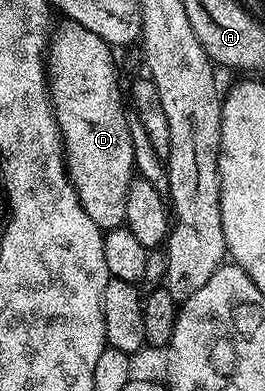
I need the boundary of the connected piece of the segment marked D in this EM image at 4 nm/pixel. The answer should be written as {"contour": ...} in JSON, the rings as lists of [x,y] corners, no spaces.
{"contour":[[[68,19],[62,20],[54,28],[47,50],[49,92],[53,99],[53,114],[57,117],[61,141],[65,144],[65,167],[69,170],[69,181],[75,187],[87,216],[102,231],[124,226],[127,187],[135,176],[127,105],[126,102],[125,105],[121,102],[121,81],[117,78],[117,61],[113,58],[113,53],[111,46],[99,39],[95,31],[87,31],[87,27]]]}

